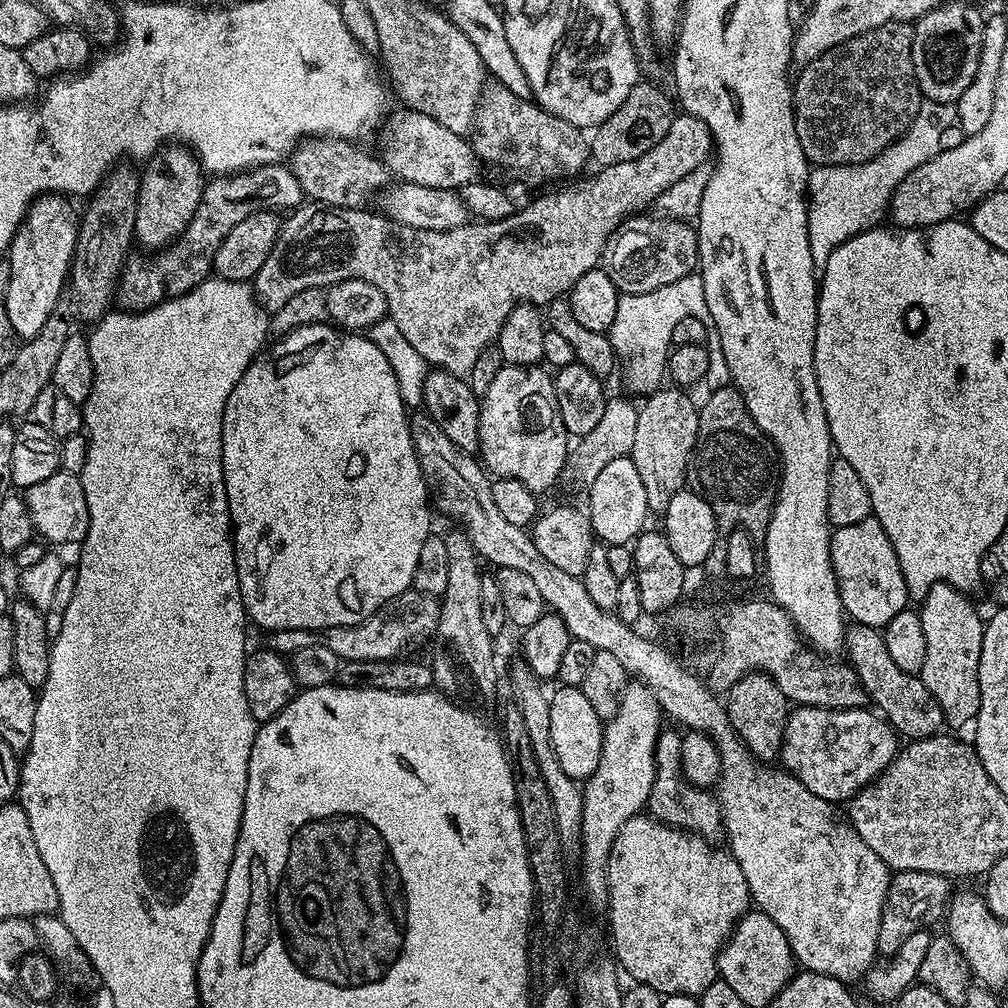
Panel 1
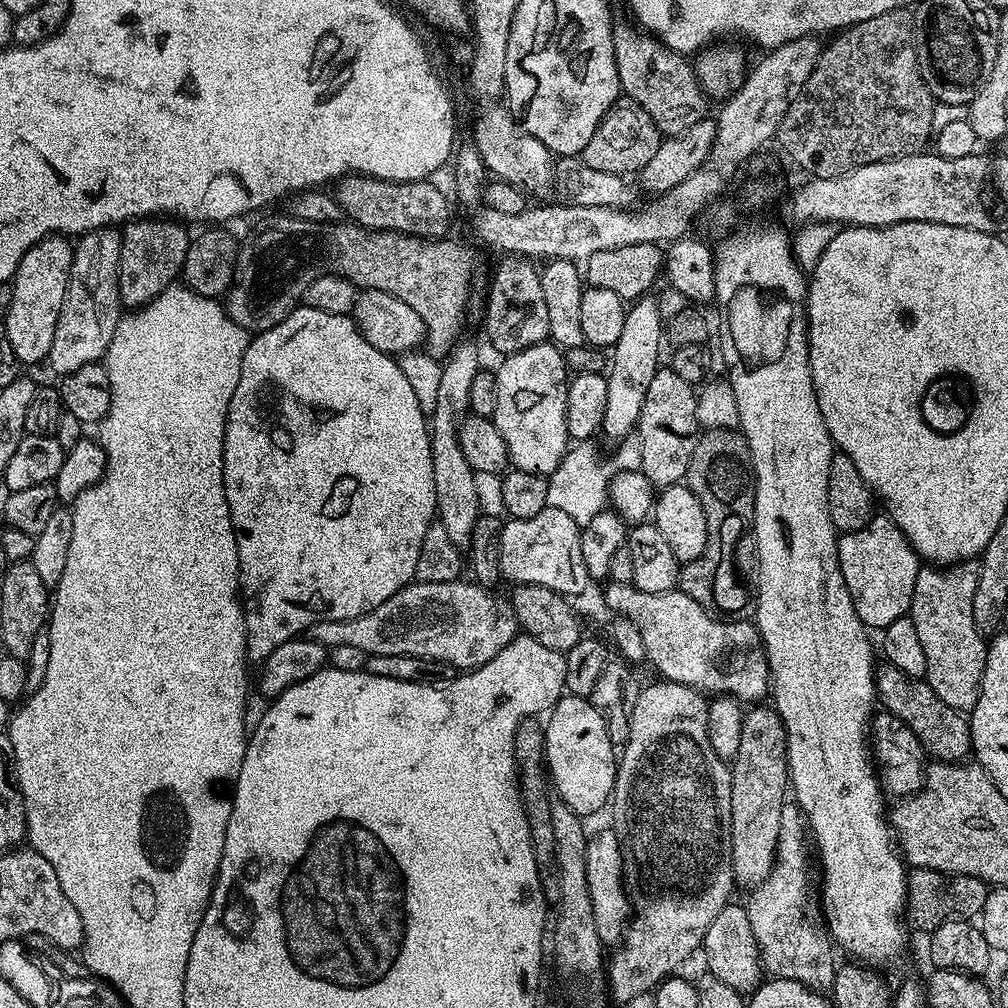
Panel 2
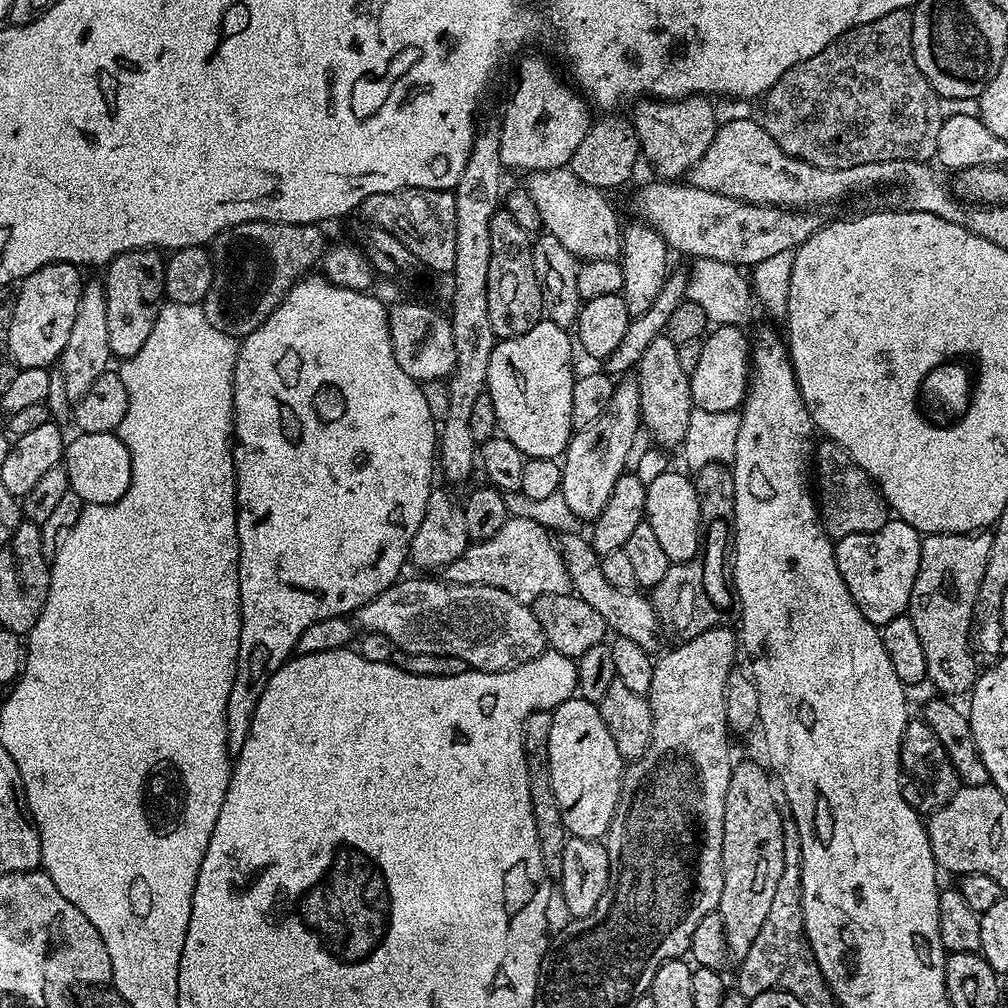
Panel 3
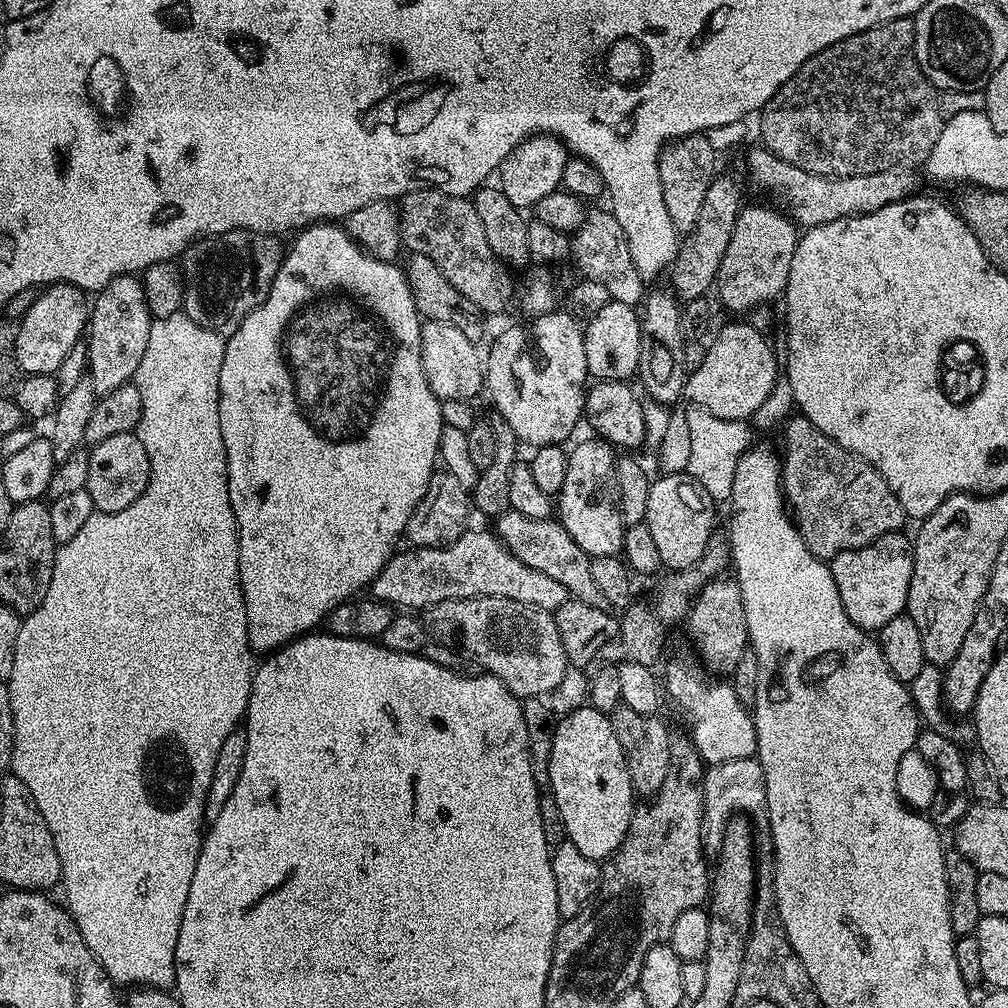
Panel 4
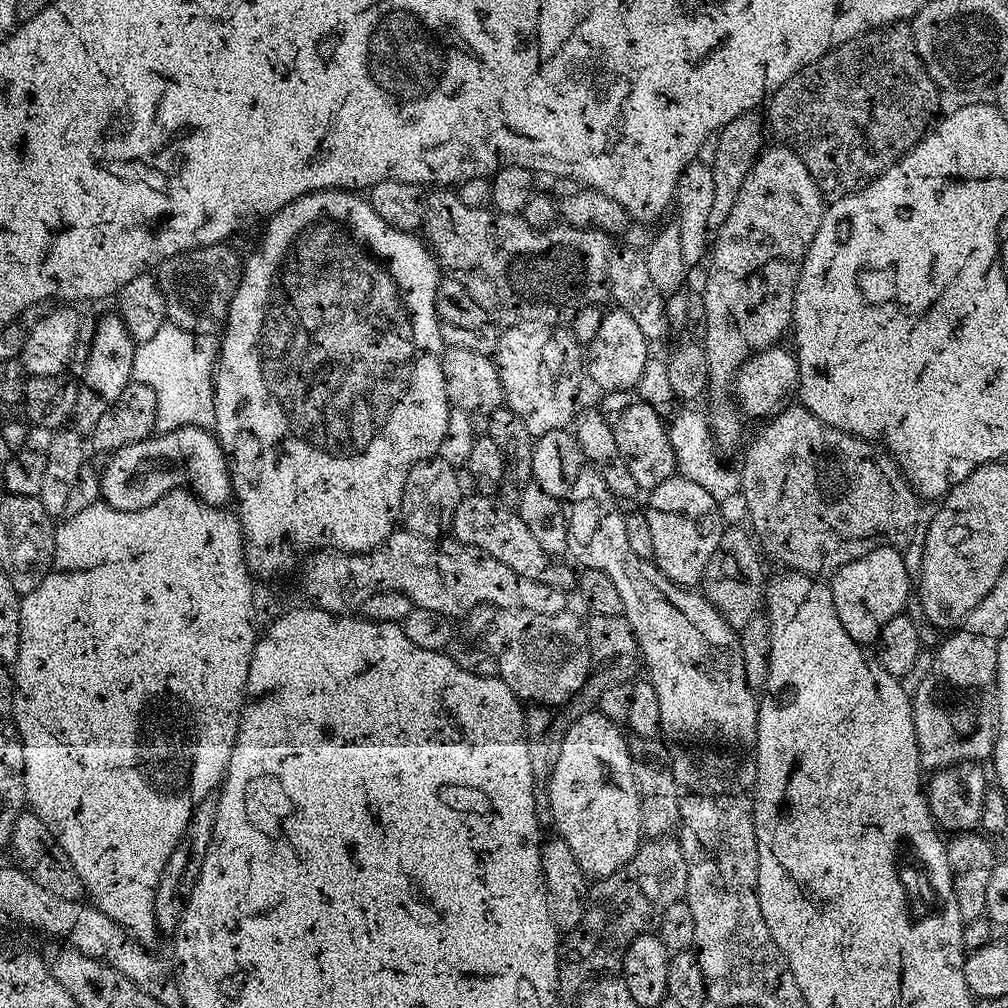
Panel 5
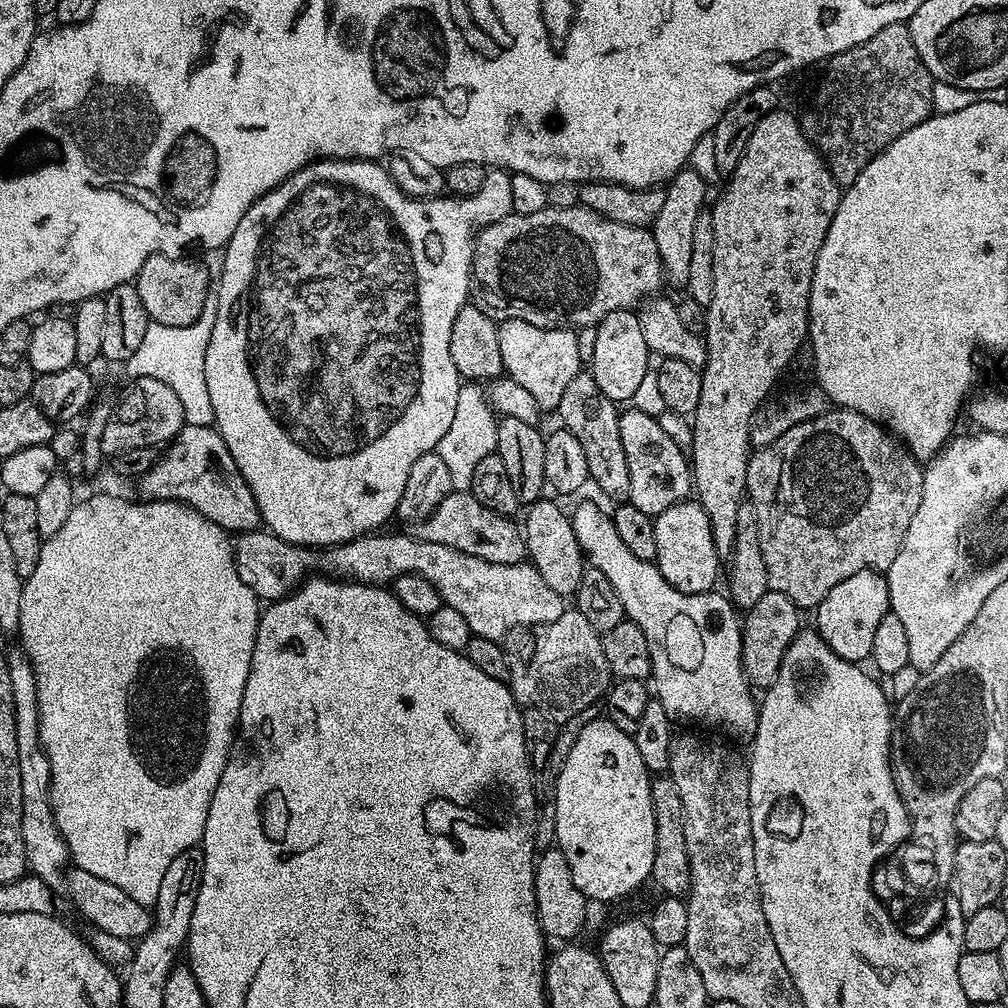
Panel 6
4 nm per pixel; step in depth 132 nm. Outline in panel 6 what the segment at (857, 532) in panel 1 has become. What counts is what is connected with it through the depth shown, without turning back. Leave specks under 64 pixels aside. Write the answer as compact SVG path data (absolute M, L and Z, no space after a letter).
M875 568L858 570L851 578L838 582L826 598L814 610L816 616L815 631L826 642L826 646L838 654L838 658L853 662L864 662L871 657L874 646L874 630L878 622L890 611L890 590L888 578L883 571Z

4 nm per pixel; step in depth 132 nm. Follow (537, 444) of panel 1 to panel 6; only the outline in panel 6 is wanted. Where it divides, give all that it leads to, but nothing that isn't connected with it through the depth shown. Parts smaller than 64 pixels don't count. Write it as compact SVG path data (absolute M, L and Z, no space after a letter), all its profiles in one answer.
M506 320L498 327L498 346L502 346L502 362L507 376L522 390L527 390L541 410L559 409L562 393L582 370L578 358L576 332L567 328L539 328L530 322Z

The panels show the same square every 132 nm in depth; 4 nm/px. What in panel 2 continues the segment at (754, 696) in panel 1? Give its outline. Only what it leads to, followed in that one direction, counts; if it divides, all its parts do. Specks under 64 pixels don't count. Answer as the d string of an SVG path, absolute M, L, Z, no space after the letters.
M752 706L745 711L742 722L742 739L736 759L731 761L732 797L730 818L732 829L732 875L747 886L761 884L776 865L780 846L782 810L786 793L790 788L788 779L788 751L786 730L775 708Z

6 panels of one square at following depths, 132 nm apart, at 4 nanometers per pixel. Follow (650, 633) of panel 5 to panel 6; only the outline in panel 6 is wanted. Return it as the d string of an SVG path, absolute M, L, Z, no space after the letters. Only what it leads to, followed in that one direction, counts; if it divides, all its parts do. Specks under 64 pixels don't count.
M580 504L576 509L571 509L570 515L578 546L584 551L585 561L591 567L602 570L606 578L610 578L610 586L614 586L618 593L625 617L633 620L638 630L646 634L646 646L650 646L652 659L650 680L654 685L655 699L662 702L662 710L666 710L666 714L676 722L689 720L690 723L701 724L704 728L717 728L728 736L755 736L758 704L755 699L752 701L753 693L744 678L744 667L740 661L742 620L727 595L723 591L713 590L688 596L685 592L674 590L674 586L670 586L670 582L662 578L653 561L634 558L634 554L630 554L628 547L622 543L622 538L618 538L618 530L614 530L611 515L607 511L603 512L598 505Z

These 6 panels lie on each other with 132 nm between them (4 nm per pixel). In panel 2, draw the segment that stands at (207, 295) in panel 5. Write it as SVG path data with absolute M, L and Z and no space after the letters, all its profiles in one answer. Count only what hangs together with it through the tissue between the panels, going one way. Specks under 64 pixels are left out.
M276 216L269 224L262 225L239 249L238 267L234 272L232 287L226 293L230 319L238 322L238 326L242 326L250 334L265 332L278 326L282 318L286 318L298 307L310 282L320 276L344 276L354 282L357 289L386 290L386 294L402 298L402 302L406 302L406 306L411 306L418 313L418 318L422 318L428 355L447 357L452 347L461 339L460 331L464 328L464 291L467 290L468 279L472 276L472 252L466 245L459 244L453 238L423 240L401 232L379 232L361 228L351 222L323 224L288 216Z

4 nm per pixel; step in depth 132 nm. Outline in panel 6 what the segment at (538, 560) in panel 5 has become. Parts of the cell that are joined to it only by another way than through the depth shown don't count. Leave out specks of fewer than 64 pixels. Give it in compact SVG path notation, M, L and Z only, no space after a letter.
M453 490L430 514L430 518L421 520L415 525L414 534L426 542L438 542L442 546L450 546L454 550L462 550L462 554L474 554L474 558L482 558L486 562L499 564L519 564L525 559L526 549L521 529L512 525L507 516L499 516L494 510L482 506L471 491L457 492Z

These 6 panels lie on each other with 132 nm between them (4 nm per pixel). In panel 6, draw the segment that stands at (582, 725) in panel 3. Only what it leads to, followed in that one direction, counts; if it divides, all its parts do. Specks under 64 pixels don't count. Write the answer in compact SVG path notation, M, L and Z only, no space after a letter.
M597 718L589 722L582 734L578 735L578 740L574 748L570 751L570 756L566 760L561 776L557 780L557 810L554 813L556 819L556 840L555 843L566 854L566 862L570 862L570 874L574 874L574 886L582 890L582 894L588 897L589 901L596 900L620 900L623 896L628 896L640 883L646 881L652 875L654 866L654 806L650 798L652 780L646 765L642 762L642 754L638 754L638 746L635 739L629 733L618 730L607 718Z

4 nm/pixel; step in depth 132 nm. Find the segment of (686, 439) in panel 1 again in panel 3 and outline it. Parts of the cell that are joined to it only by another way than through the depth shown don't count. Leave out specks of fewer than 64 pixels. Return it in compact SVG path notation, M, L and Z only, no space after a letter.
M661 334L646 346L638 365L640 386L640 419L651 439L657 445L683 445L694 409L691 398L690 373L678 363L678 345L667 334Z

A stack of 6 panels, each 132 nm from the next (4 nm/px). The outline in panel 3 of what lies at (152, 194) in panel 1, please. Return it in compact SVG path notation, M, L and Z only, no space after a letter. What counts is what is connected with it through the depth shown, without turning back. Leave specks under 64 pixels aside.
M150 247L118 254L106 265L105 272L108 273L102 277L102 283L106 294L106 323L113 357L131 358L138 354L138 350L142 350L143 344L150 338L150 330L154 330L154 322L165 299L165 263L165 257Z

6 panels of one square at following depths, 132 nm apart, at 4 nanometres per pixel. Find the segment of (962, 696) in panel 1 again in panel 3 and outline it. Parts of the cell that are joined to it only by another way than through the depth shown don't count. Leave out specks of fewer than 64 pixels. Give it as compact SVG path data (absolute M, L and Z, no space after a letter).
M934 532L925 535L920 541L920 565L918 578L914 578L914 590L910 590L908 615L914 622L914 631L922 642L922 651L926 654L927 679L937 688L937 693L956 698L959 692L971 693L976 684L978 667L972 657L974 640L972 630L972 611L978 598L978 586L986 574L986 562L990 562L992 532Z

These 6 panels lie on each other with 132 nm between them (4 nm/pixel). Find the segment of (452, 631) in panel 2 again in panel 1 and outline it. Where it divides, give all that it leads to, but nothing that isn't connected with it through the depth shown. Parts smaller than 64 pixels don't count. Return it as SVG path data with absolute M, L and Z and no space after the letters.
M409 590L386 602L370 618L350 626L321 628L313 632L306 630L278 630L266 640L273 652L291 654L312 643L330 646L334 654L345 660L395 660L401 657L411 644L420 644L437 635L440 626L440 601L430 594Z

